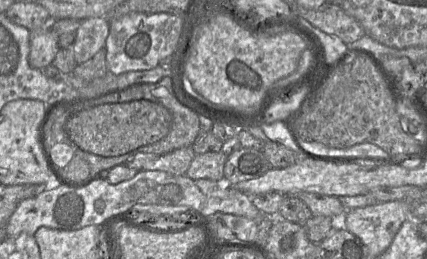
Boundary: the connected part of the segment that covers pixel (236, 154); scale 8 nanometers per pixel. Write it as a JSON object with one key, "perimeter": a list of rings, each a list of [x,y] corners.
{"perimeter":[[[239,148],[227,156],[223,168],[223,181],[227,185],[260,177],[271,169],[262,151]]]}

